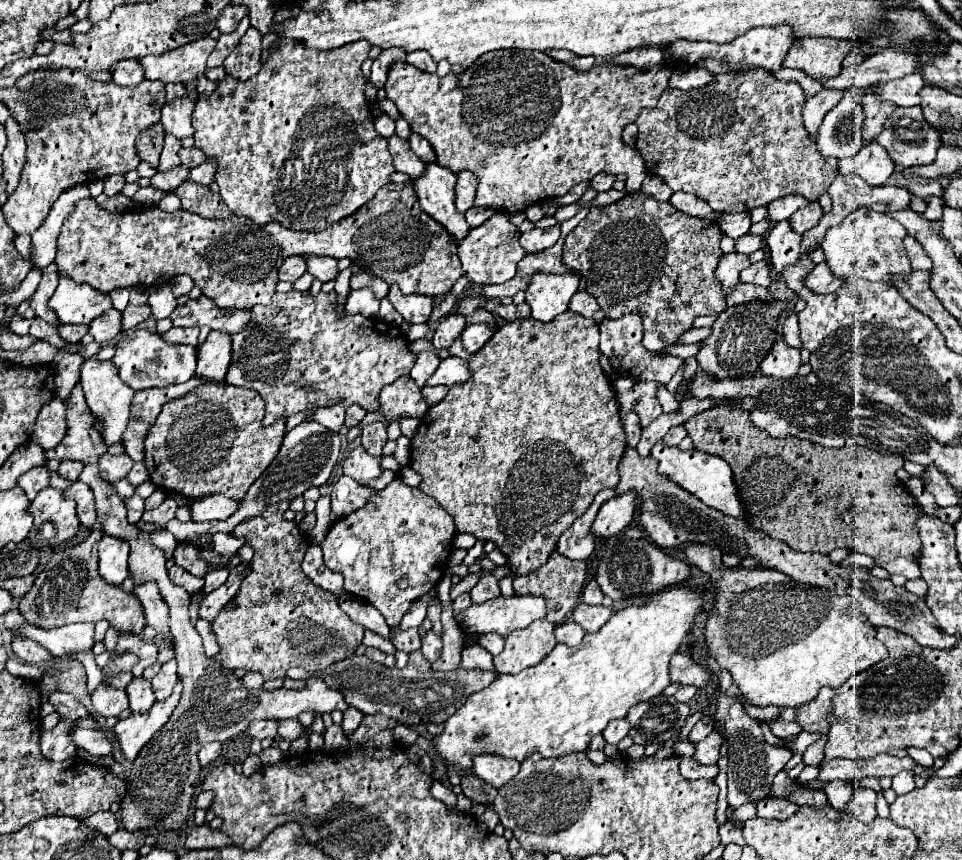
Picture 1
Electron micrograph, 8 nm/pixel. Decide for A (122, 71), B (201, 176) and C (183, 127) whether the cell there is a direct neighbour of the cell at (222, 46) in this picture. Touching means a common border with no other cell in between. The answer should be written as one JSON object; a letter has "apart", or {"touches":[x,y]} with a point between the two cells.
{"A":"apart","B":"apart","C":"apart"}

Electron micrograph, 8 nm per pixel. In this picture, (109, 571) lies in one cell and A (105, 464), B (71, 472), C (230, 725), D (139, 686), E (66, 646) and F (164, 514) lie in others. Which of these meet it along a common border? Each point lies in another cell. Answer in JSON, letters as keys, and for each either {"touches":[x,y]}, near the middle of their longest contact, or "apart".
{"A":"apart","B":"apart","C":{"touches":[128,552]},"D":"apart","E":"apart","F":"apart"}

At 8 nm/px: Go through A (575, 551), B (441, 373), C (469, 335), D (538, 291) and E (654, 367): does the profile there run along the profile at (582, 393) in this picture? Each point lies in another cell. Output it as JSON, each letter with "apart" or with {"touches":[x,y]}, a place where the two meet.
{"A":{"touches":[581,515]},"B":{"touches":[464,380]},"C":{"touches":[485,343]},"D":{"touches":[550,320]},"E":{"touches":[598,338]}}

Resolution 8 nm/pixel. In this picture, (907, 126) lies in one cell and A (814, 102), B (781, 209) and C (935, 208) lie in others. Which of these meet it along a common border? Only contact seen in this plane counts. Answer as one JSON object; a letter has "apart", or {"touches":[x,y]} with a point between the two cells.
{"A":"apart","B":"apart","C":"apart"}

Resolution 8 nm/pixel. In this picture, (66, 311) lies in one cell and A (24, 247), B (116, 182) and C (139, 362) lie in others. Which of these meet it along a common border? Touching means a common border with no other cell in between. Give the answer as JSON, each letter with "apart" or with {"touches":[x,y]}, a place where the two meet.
{"A":"apart","B":"apart","C":"apart"}

